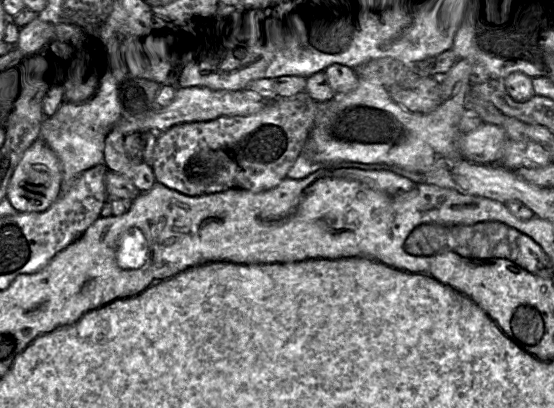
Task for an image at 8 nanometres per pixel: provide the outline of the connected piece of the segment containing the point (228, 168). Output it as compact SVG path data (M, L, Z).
M304 90L288 98L275 98L254 114L174 125L157 133L151 166L155 179L187 196L231 188L270 190L287 177L301 154L315 123L318 103Z

